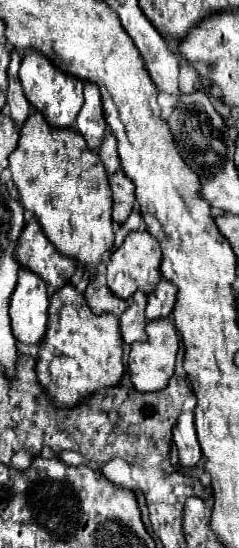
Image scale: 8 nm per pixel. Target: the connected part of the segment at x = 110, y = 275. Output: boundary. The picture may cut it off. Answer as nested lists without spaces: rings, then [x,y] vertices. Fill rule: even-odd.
[[[131,232],[123,246],[117,248],[107,264],[107,286],[111,288],[111,292],[119,298],[131,298],[137,290],[143,290],[145,294],[149,294],[151,290],[155,290],[155,286],[161,282],[161,274],[159,274],[159,262],[161,262],[161,248],[159,242],[147,234],[147,232]]]

